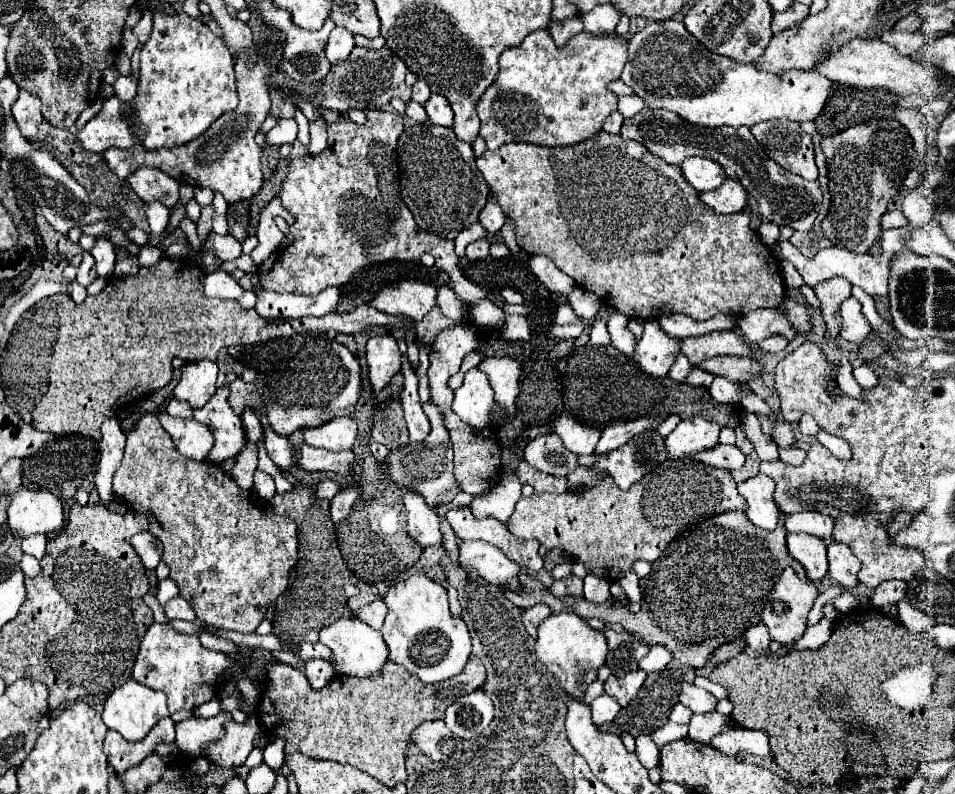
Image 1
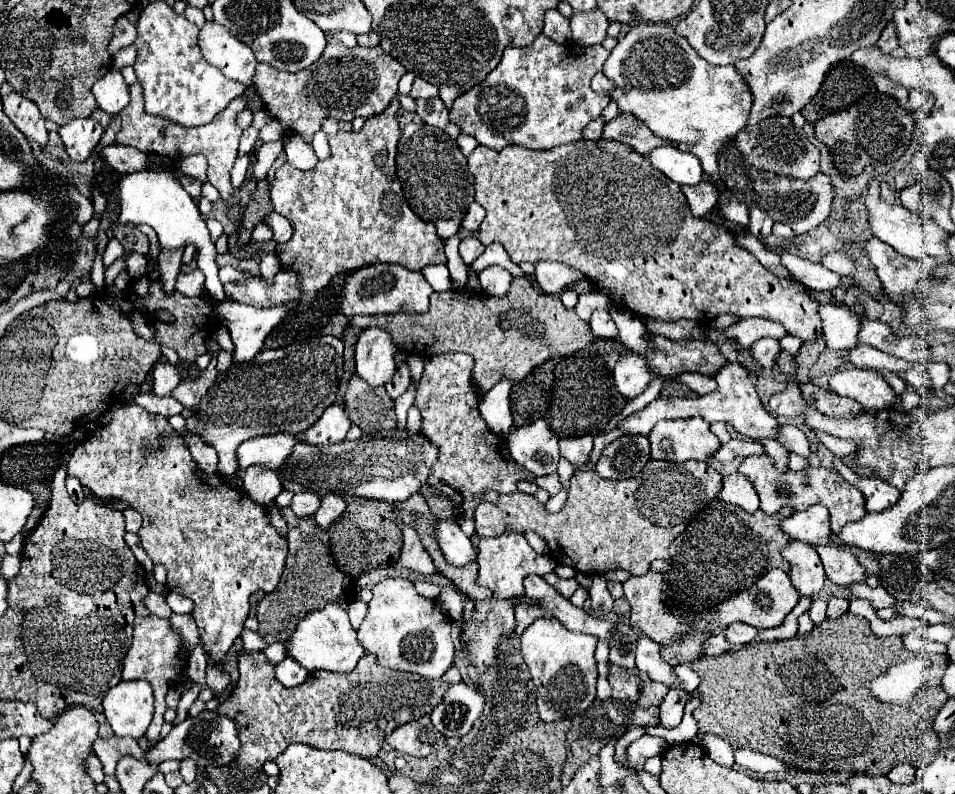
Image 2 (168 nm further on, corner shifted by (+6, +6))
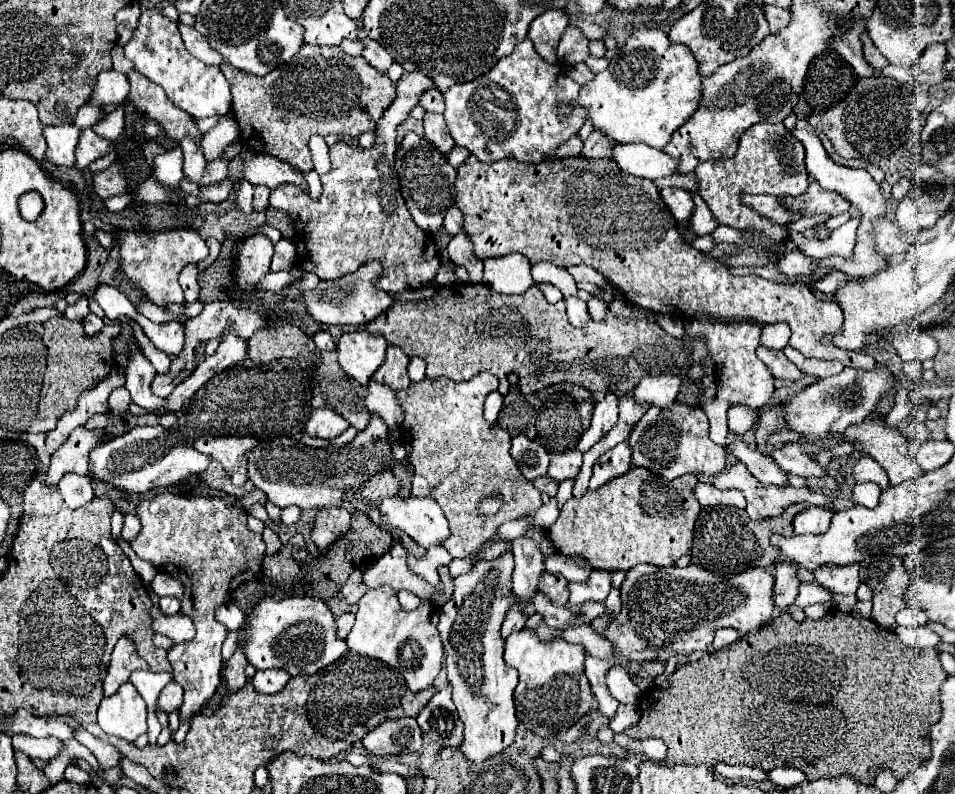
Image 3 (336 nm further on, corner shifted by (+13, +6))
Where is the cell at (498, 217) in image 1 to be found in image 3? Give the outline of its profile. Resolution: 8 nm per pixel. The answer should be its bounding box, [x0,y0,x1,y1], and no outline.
[444,205,464,235]

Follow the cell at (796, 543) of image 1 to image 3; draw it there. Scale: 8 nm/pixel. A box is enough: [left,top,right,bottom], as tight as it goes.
[774,559,800,613]

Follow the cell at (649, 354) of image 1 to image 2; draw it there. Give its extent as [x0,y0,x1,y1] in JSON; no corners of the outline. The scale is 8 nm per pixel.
[613,353,653,399]

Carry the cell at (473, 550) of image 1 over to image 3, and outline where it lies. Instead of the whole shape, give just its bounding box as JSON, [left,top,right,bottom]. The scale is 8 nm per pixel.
[380,499,450,549]

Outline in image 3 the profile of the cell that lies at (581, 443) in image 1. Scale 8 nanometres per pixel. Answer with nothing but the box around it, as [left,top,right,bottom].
[548,449,582,483]

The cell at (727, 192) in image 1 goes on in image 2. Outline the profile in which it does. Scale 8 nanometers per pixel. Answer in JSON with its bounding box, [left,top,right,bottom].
[681,181,719,217]

